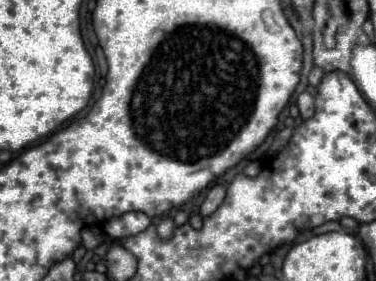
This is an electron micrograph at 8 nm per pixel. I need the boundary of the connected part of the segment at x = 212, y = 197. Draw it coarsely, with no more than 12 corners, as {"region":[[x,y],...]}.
{"region":[[227,184],[209,188],[201,204],[201,218],[207,218],[217,210],[225,198]]}

